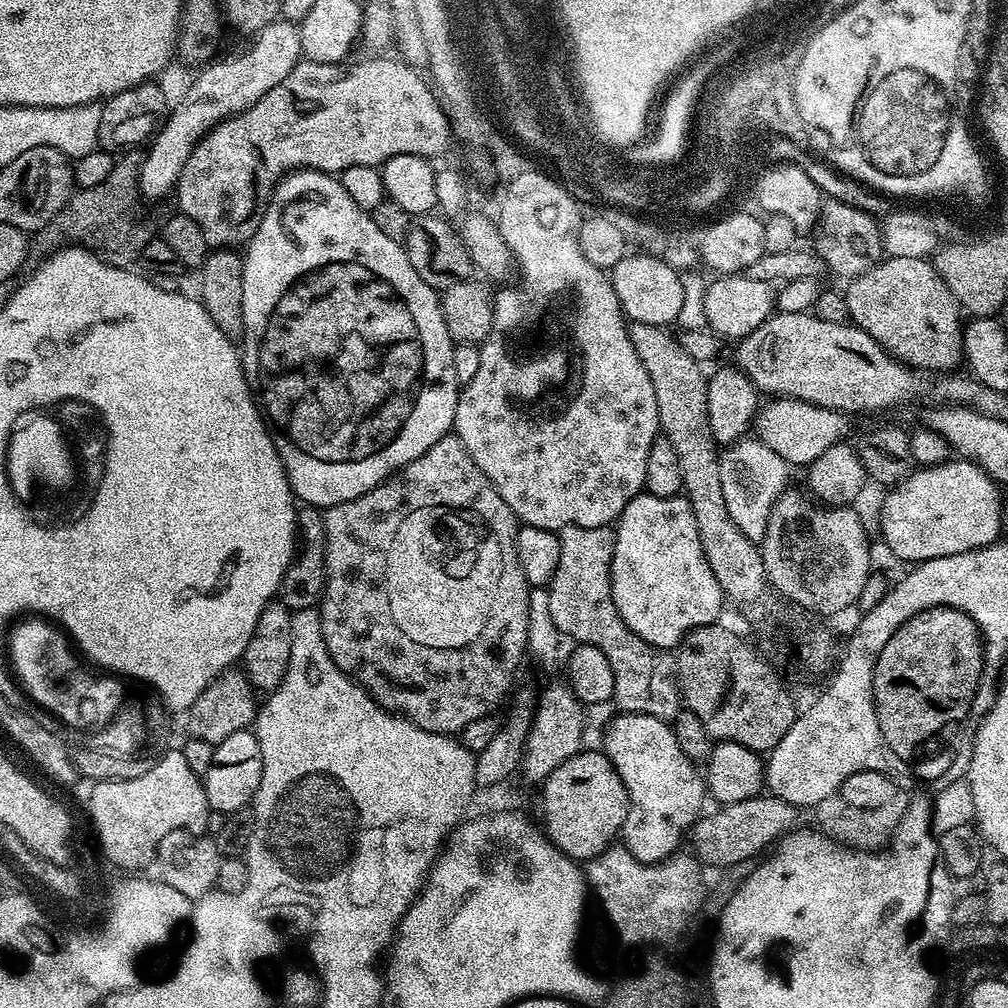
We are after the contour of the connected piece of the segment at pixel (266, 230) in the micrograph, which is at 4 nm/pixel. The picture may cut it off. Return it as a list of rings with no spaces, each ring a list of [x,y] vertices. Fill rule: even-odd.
[[[293,170],[287,173],[284,179],[276,185],[275,190],[273,190],[272,199],[267,201],[262,222],[251,240],[248,241],[243,257],[242,322],[244,323],[244,339],[242,341],[242,363],[244,365],[244,376],[248,379],[248,385],[252,388],[253,397],[264,417],[265,424],[268,425],[268,431],[272,433],[272,441],[282,458],[288,481],[292,487],[292,495],[297,501],[304,500],[300,502],[321,510],[333,508],[335,504],[341,504],[342,502],[350,502],[354,498],[366,494],[371,488],[381,484],[383,480],[387,480],[393,472],[398,472],[410,462],[414,462],[414,458],[426,454],[426,450],[430,450],[430,446],[434,446],[434,442],[438,442],[442,437],[449,435],[453,431],[452,423],[456,413],[456,397],[458,395],[458,385],[456,375],[454,374],[454,354],[452,353],[454,343],[450,334],[447,333],[446,322],[443,321],[443,314],[440,309],[440,296],[437,289],[431,288],[429,284],[422,282],[422,278],[418,278],[418,270],[414,270],[414,266],[410,266],[410,258],[405,254],[403,247],[397,241],[386,238],[386,234],[382,234],[382,230],[378,230],[378,226],[372,221],[371,215],[365,209],[360,208],[358,202],[354,202],[354,198],[350,194],[346,194],[346,190],[335,175],[327,172],[313,172],[311,170]],[[292,215],[296,215],[300,220],[292,220]]]

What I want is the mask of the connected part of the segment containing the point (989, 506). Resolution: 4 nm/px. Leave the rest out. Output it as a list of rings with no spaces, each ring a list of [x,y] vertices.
[[[949,458],[943,464],[938,464],[935,467],[921,467],[919,470],[913,471],[911,476],[907,476],[901,484],[895,485],[891,489],[892,492],[884,500],[884,505],[880,508],[880,532],[884,535],[884,540],[888,543],[888,548],[900,560],[912,560],[908,562],[919,562],[922,560],[933,560],[934,558],[946,558],[950,554],[962,554],[969,552],[975,548],[985,548],[988,544],[995,544],[1001,539],[1001,517],[1000,510],[1000,492],[995,480],[988,476],[976,464],[971,464],[970,461],[963,458]]]

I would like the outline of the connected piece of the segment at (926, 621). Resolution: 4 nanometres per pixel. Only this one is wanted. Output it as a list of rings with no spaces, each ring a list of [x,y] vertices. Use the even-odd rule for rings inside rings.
[[[927,608],[914,614],[908,628],[900,628],[892,636],[892,644],[884,652],[900,652],[900,660],[894,660],[894,664],[902,664],[902,676],[924,686],[922,694],[932,698],[930,704],[934,704],[932,710],[926,710],[928,720],[938,720],[940,724],[962,714],[962,703],[970,699],[978,678],[982,649],[984,638],[974,618],[957,608]]]

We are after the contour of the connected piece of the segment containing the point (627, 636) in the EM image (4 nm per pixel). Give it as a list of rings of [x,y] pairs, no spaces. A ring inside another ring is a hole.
[[[566,526],[559,533],[560,549],[558,550],[558,570],[554,570],[554,578],[546,586],[548,601],[550,602],[550,618],[554,626],[558,626],[561,637],[572,639],[576,644],[598,646],[602,654],[610,661],[610,670],[614,670],[614,694],[612,700],[617,704],[621,713],[633,712],[646,714],[665,722],[676,719],[682,711],[680,690],[676,686],[673,665],[661,649],[653,644],[647,644],[618,614],[612,597],[612,555],[616,533],[611,527],[587,528],[586,526]]]

